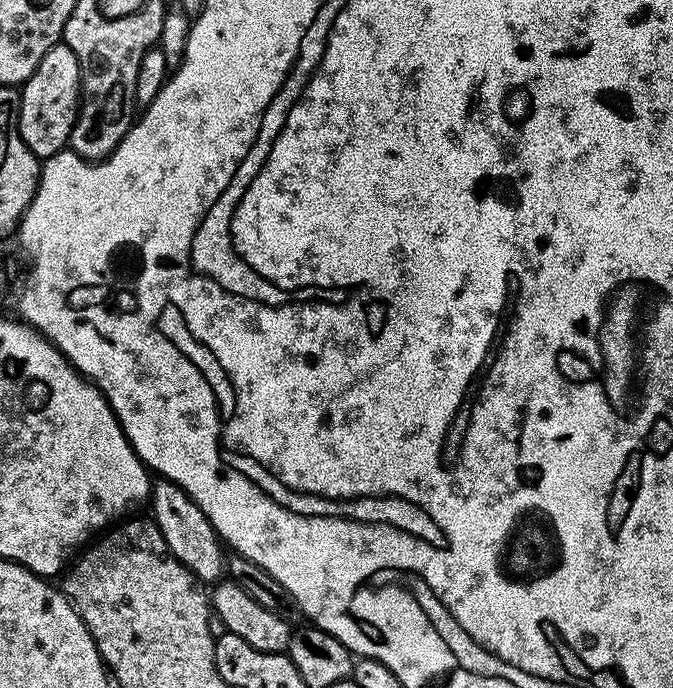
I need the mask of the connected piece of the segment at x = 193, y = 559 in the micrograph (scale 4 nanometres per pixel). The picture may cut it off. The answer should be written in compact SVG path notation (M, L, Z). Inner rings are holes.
M163 478L157 481L150 488L150 516L155 520L156 528L164 535L164 547L168 555L189 568L197 581L219 581L226 572L226 555L224 556L225 549L220 537L216 535L216 529L203 510L177 484Z

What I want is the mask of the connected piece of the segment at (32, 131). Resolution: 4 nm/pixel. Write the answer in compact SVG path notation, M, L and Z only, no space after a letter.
M58 43L38 62L38 70L19 89L20 137L37 158L47 158L65 151L76 113L80 107L80 71L74 50L66 43Z

